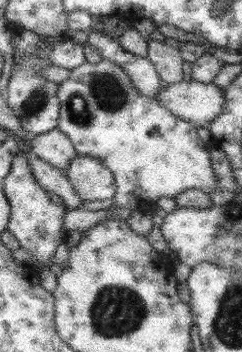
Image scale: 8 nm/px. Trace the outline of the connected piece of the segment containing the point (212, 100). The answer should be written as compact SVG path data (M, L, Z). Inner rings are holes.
M181 81L163 84L157 91L157 102L195 127L210 126L223 109L223 89L214 83Z

